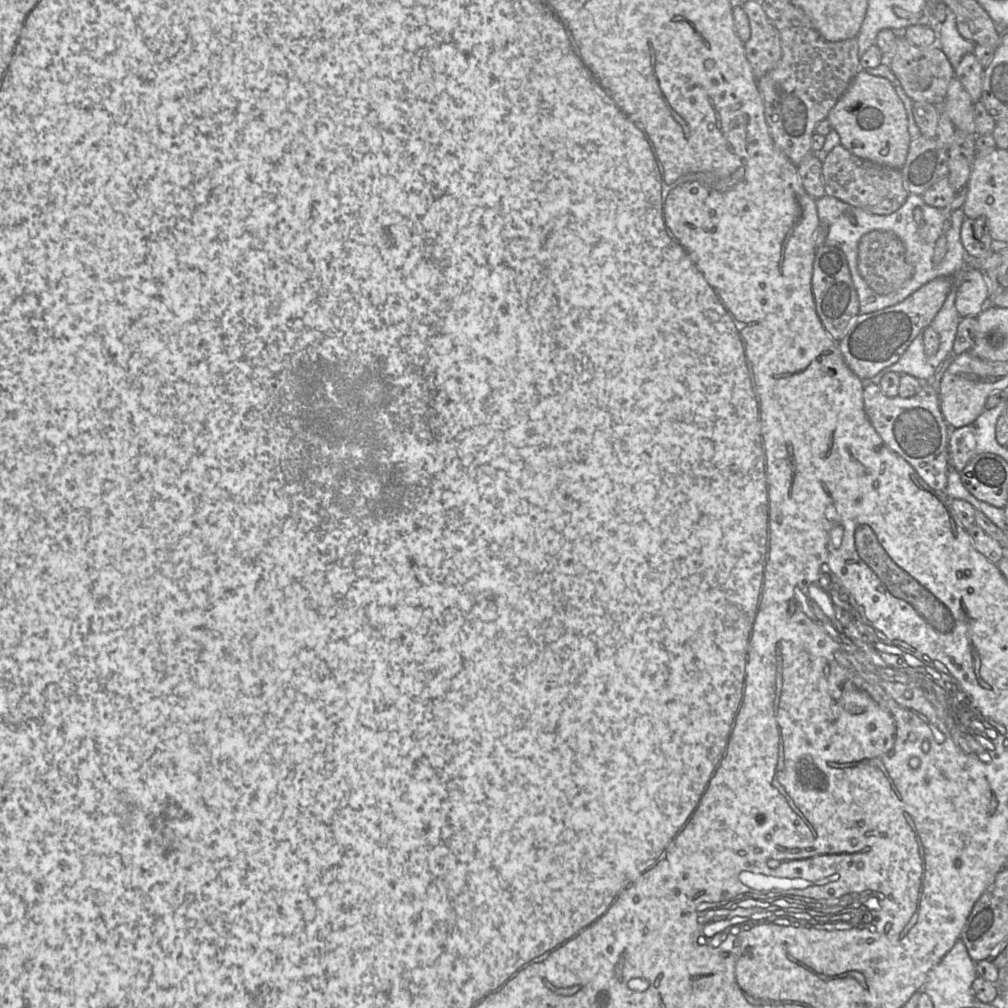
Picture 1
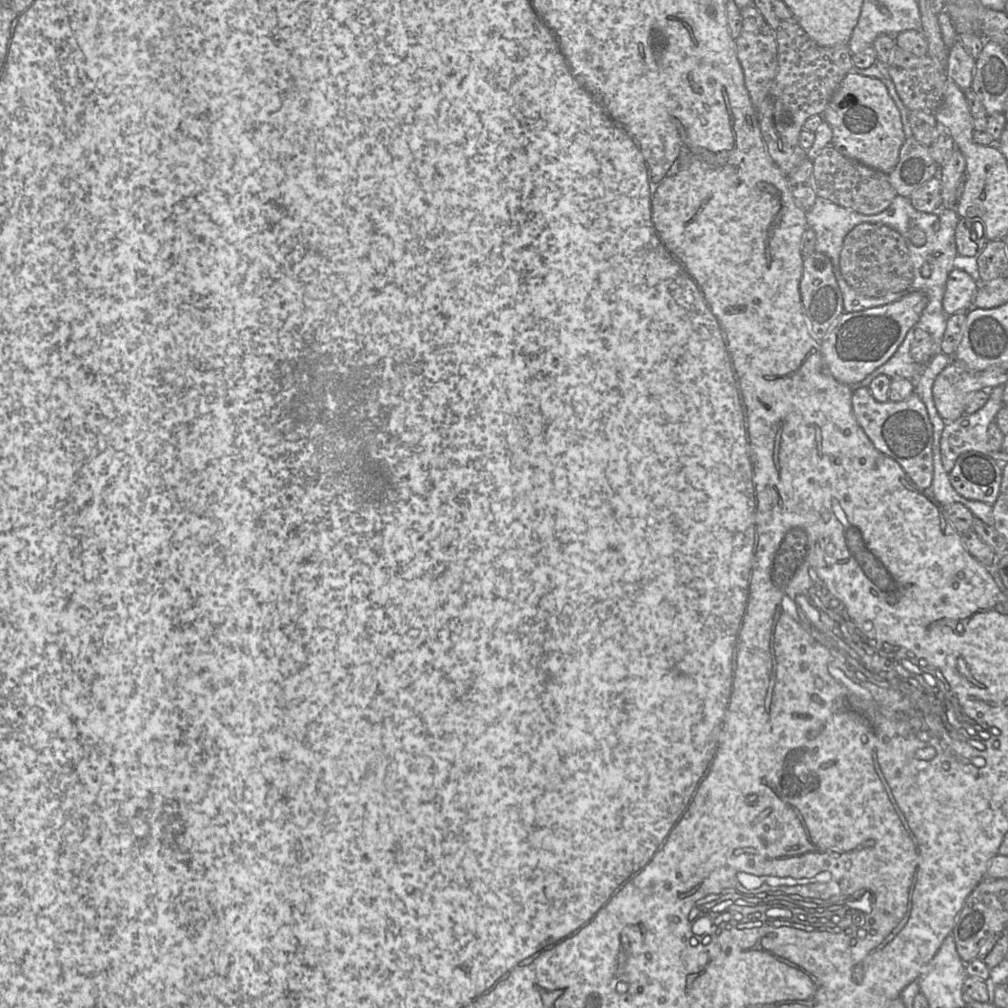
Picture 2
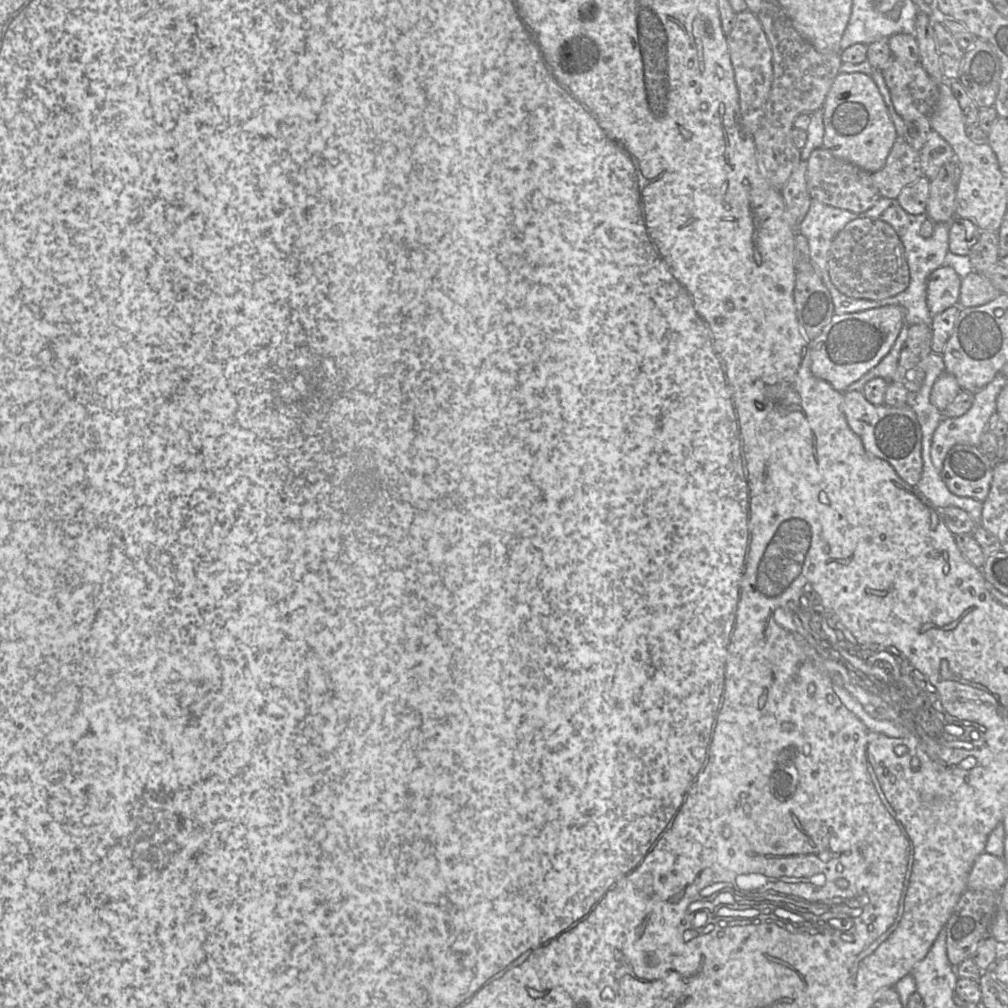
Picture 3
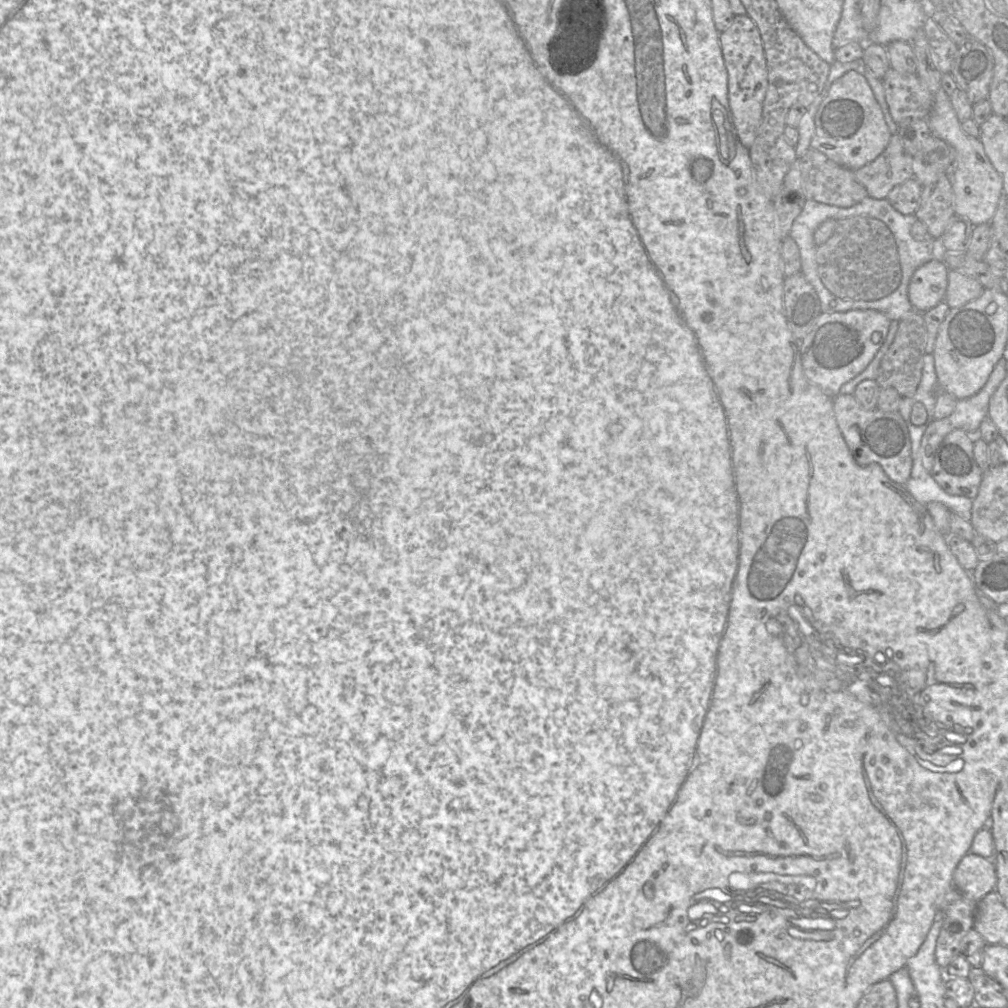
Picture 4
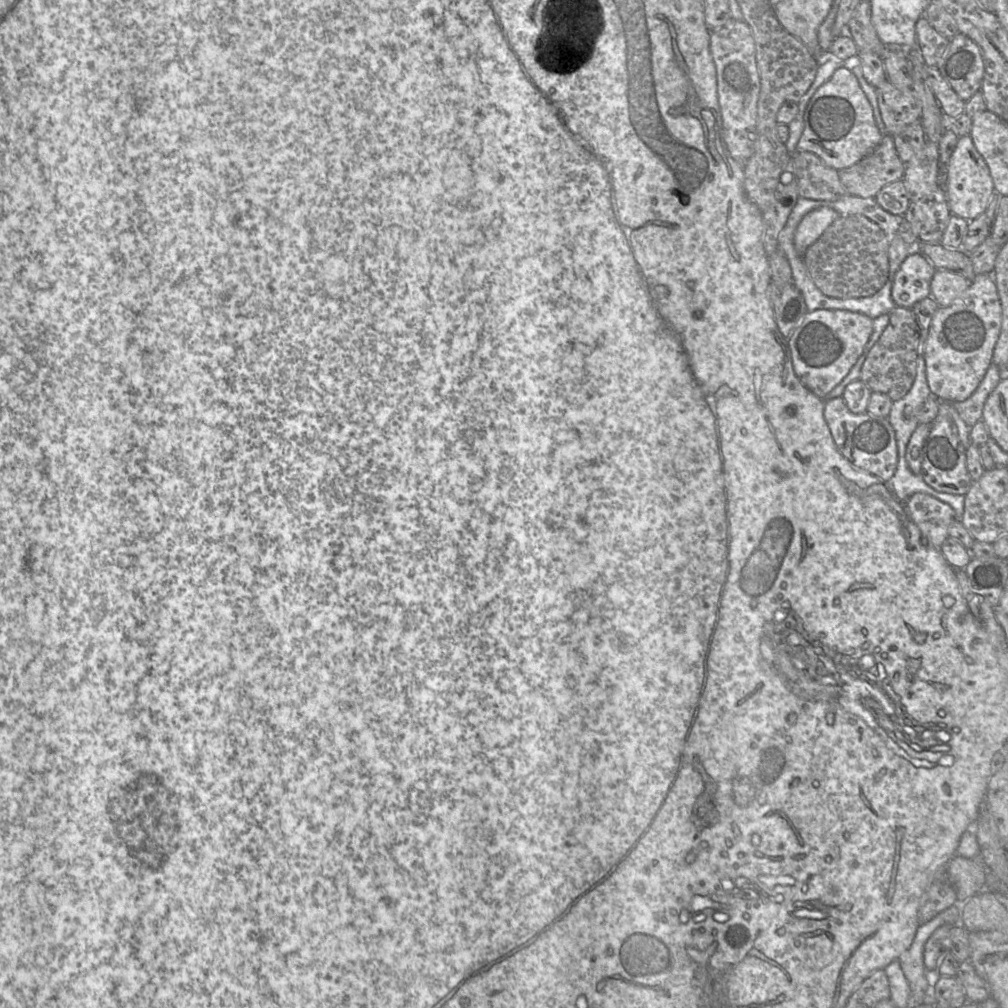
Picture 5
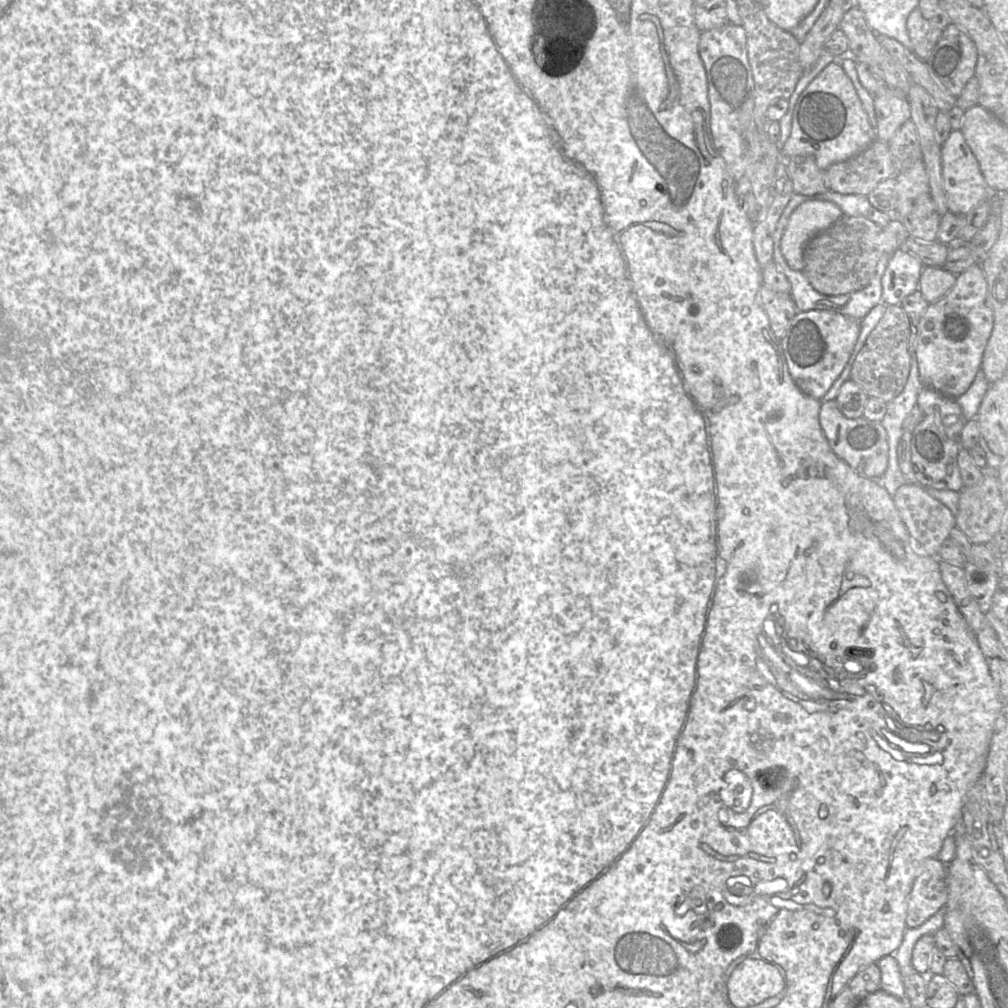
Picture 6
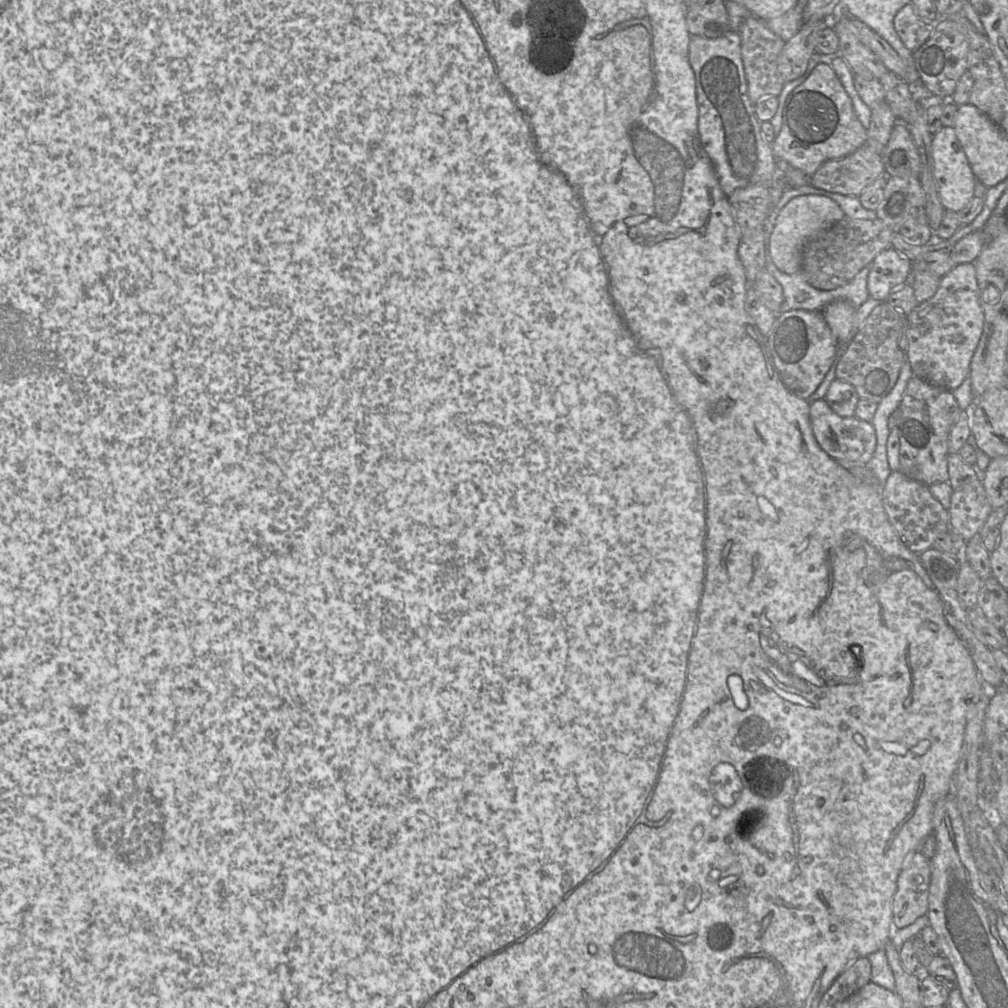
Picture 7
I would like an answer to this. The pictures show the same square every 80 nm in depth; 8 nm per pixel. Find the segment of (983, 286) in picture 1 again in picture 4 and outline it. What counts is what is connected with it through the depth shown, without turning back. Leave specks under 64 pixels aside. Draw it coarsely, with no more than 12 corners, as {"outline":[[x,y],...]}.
{"outline":[[931,260],[915,270],[908,296],[917,311],[944,301],[947,265]]}

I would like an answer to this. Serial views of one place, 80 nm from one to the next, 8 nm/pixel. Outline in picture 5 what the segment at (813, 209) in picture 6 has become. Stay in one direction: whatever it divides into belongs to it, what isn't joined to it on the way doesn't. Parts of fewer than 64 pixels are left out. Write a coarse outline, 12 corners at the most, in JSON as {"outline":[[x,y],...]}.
{"outline":[[828,206],[806,214],[794,247],[803,256],[840,214]]}

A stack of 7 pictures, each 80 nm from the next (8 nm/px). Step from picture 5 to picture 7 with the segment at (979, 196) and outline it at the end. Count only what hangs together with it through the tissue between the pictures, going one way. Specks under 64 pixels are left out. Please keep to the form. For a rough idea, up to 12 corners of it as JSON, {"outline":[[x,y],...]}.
{"outline":[[953,127],[932,139],[946,211],[960,212],[977,181]]}

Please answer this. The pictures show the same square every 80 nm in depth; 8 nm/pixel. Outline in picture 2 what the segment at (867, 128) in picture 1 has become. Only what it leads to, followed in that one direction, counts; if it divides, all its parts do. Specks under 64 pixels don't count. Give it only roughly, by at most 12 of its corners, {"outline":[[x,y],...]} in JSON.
{"outline":[[848,73],[830,146],[889,174],[906,140],[885,84]]}

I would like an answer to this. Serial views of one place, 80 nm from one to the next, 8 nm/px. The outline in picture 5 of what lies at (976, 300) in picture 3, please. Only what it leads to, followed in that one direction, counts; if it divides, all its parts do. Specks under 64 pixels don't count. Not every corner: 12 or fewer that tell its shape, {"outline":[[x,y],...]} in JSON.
{"outline":[[936,269],[930,296],[949,306],[971,280],[947,269]]}

